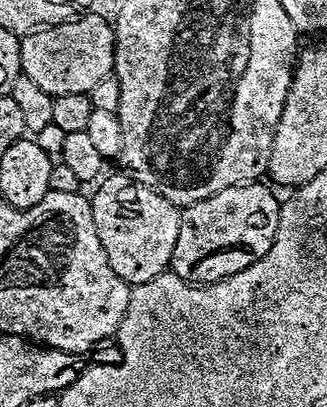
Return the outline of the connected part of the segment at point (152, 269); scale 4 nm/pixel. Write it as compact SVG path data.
M105 175L95 185L96 193L91 193L90 199L94 226L98 230L98 242L102 242L102 250L110 262L110 270L114 270L114 274L118 274L118 278L125 280L129 286L135 286L162 274L171 265L174 242L178 242L181 209L162 198L162 194L158 194L153 188L133 180L131 175L123 175Z

